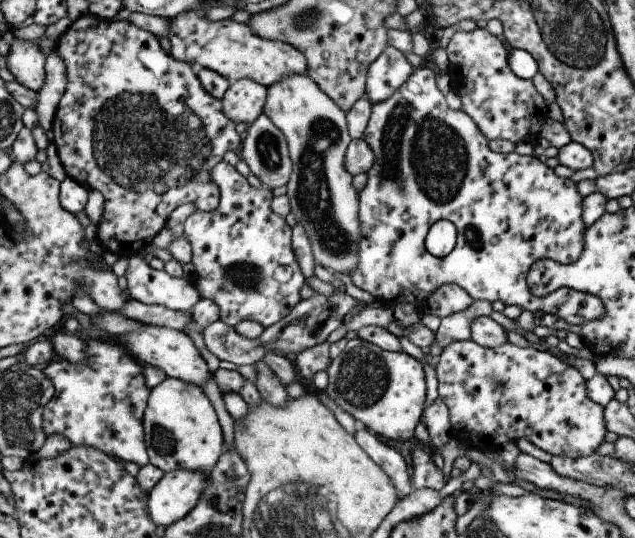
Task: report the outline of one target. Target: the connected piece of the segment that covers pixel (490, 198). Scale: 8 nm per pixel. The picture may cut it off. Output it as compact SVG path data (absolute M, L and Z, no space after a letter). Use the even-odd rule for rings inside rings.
M421 66L414 68L414 72L403 83L402 87L395 90L384 102L375 102L372 112L365 128L363 139L371 146L375 153L374 166L367 173L368 181L365 187L358 191L359 194L359 221L360 221L360 264L349 274L352 283L377 297L376 305L382 307L394 307L397 303L413 303L421 308L425 301L433 295L435 289L443 284L457 284L462 287L474 300L503 301L506 306L517 306L523 310L531 311L533 314L551 314L567 322L570 326L581 326L593 320L600 320L606 315L603 302L593 294L585 294L571 288L560 288L544 297L531 294L527 287L526 277L529 267L539 259L553 259L559 263L573 263L583 253L585 243L585 230L582 213L583 200L581 193L577 190L577 183L571 178L556 175L548 165L542 163L534 155L522 156L513 151L508 154L494 152L489 145L489 140L477 127L477 124L463 110L452 110L445 102L445 94L438 88L435 71ZM439 220L451 221L457 230L457 242L455 249L445 257L433 257L425 247L425 238L429 228Z

